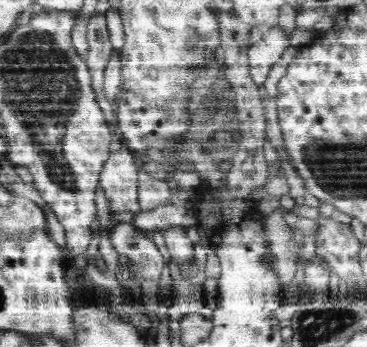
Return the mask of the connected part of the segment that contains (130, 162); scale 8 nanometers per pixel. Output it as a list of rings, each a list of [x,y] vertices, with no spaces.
[[[122,149],[110,155],[100,175],[100,186],[108,199],[112,212],[138,212],[142,209],[137,200],[137,173],[139,160]]]

